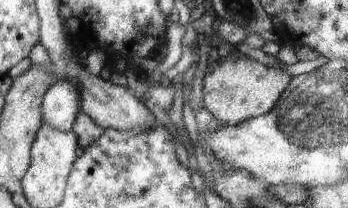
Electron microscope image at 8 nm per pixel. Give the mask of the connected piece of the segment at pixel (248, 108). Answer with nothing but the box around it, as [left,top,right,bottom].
[203,56,292,126]

